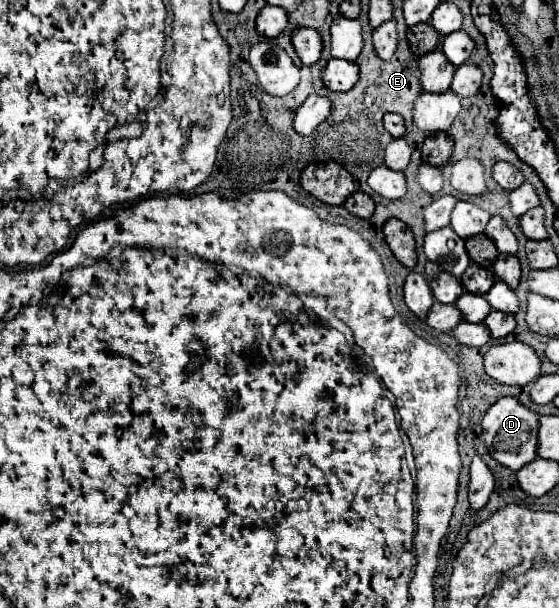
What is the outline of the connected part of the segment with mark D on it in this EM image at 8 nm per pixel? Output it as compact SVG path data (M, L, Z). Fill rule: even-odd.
M501 397L483 417L483 441L501 465L519 471L523 465L531 463L537 457L539 441L539 413L525 407L517 397Z

